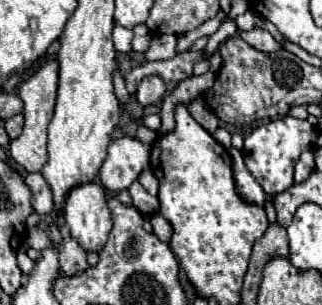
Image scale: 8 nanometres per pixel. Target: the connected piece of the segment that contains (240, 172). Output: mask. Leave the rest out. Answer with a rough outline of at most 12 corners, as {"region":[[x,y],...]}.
{"region":[[230,149],[238,193],[248,203],[264,205],[268,195],[244,165],[242,153]]}

